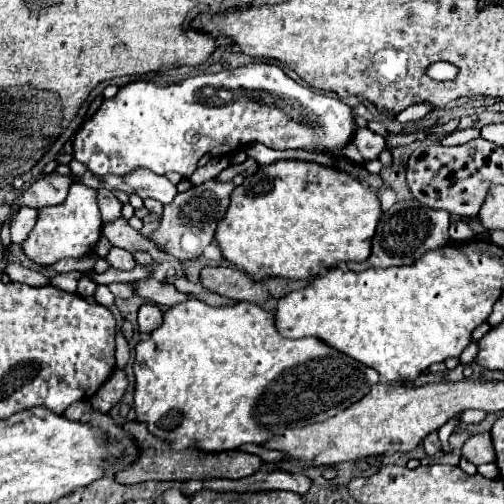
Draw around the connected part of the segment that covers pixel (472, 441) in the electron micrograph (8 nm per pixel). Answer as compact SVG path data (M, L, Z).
M481 433L481 435L469 437L465 441L463 449L461 449L461 457L465 457L467 461L471 461L473 465L483 465L483 463L495 461L491 435L489 433Z

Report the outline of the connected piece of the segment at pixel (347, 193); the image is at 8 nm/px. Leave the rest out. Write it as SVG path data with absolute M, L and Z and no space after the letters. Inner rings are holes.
M275 161L261 165L257 173L245 177L231 193L225 217L217 223L215 241L223 259L245 271L253 281L271 277L315 279L341 261L365 261L371 253L371 239L381 217L377 193L365 189L359 179L333 167L303 161Z

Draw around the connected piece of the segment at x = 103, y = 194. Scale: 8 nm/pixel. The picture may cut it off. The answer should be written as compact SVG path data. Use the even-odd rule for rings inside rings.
M97 189L97 201L99 201L99 207L101 207L101 219L103 223L109 223L117 217L121 217L121 203L119 199L107 191L107 189Z

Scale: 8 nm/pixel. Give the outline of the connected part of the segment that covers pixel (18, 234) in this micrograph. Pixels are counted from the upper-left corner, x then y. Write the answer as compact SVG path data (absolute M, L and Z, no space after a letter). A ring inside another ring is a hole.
M21 207L13 219L11 219L11 243L19 245L21 241L25 241L23 237L29 235L29 229L33 229L33 221L35 221L35 209L29 209L29 207Z

